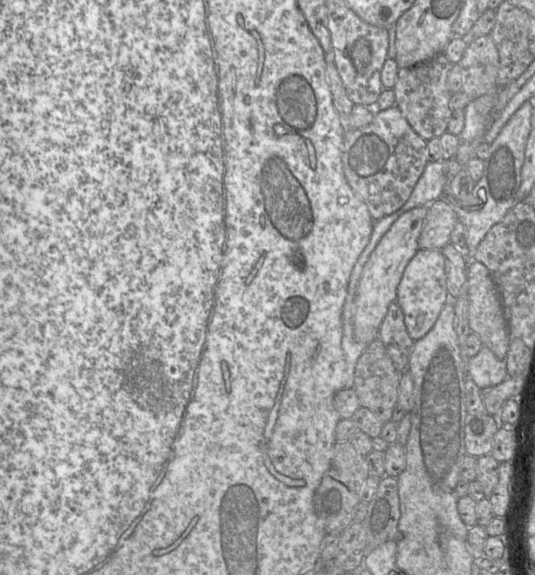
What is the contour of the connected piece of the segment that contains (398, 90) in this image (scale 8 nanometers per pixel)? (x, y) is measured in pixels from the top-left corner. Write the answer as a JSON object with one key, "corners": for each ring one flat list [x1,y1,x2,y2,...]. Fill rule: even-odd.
{"corners":[[444,53,411,68,399,69,398,79,392,88,396,106,406,118,413,130,426,141,440,137,447,131,452,111,449,101,452,94,447,87,447,76,453,64]]}

